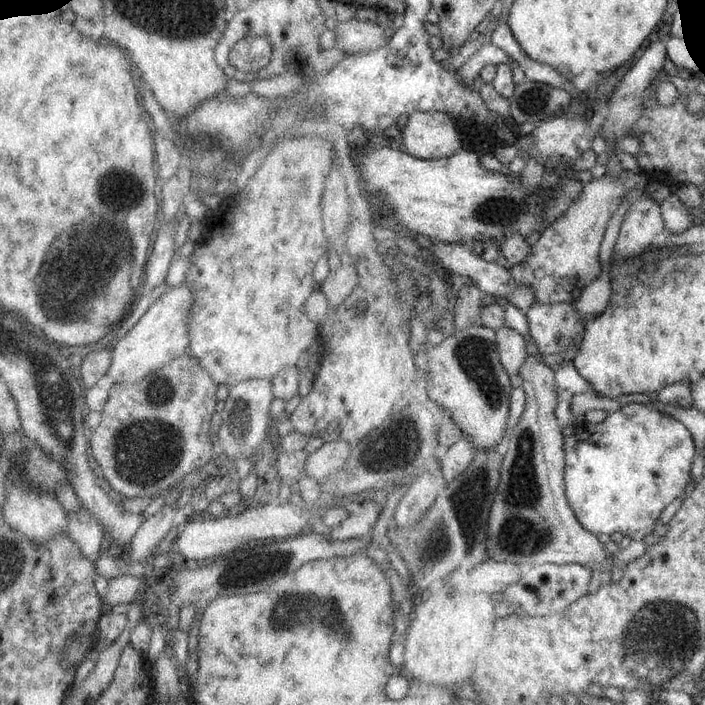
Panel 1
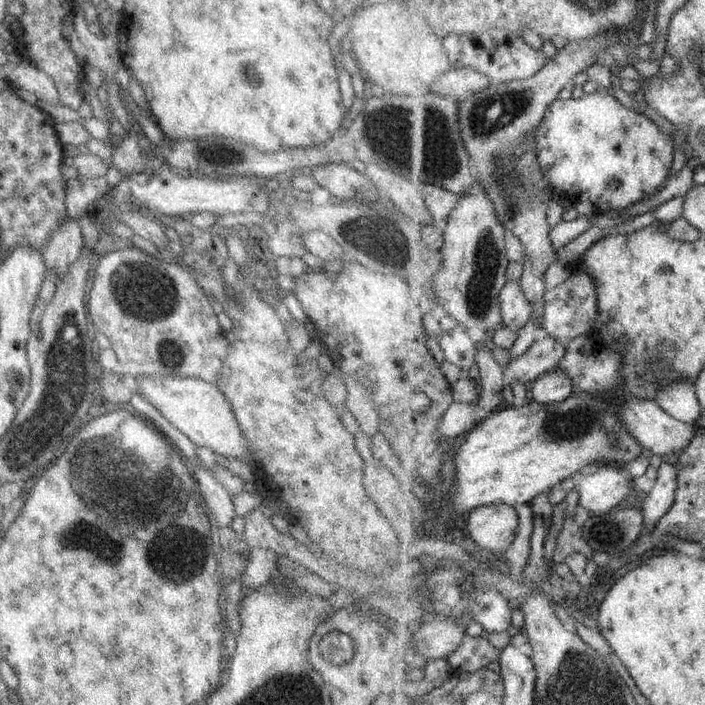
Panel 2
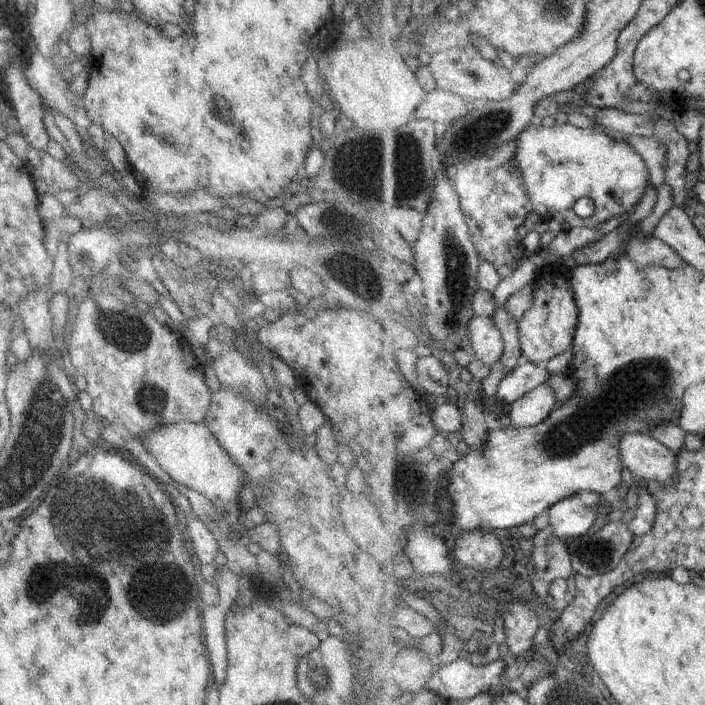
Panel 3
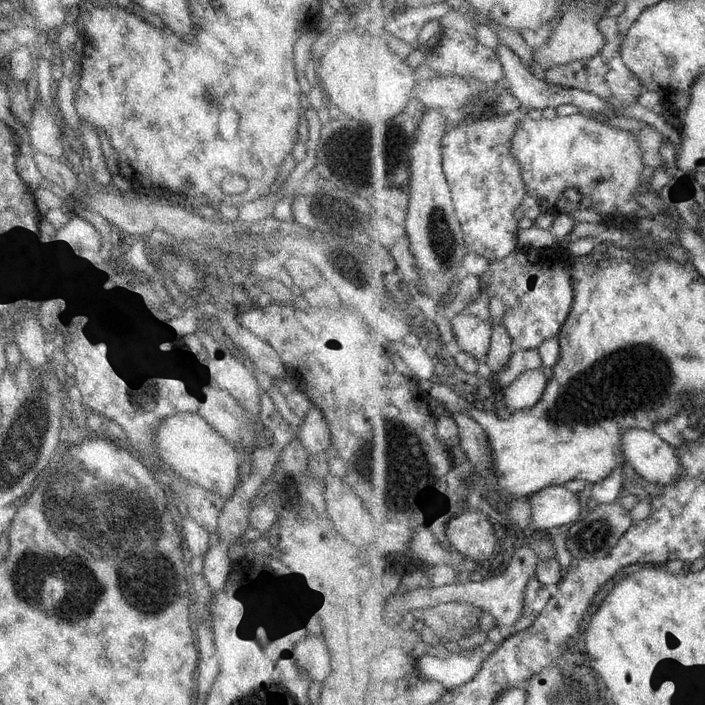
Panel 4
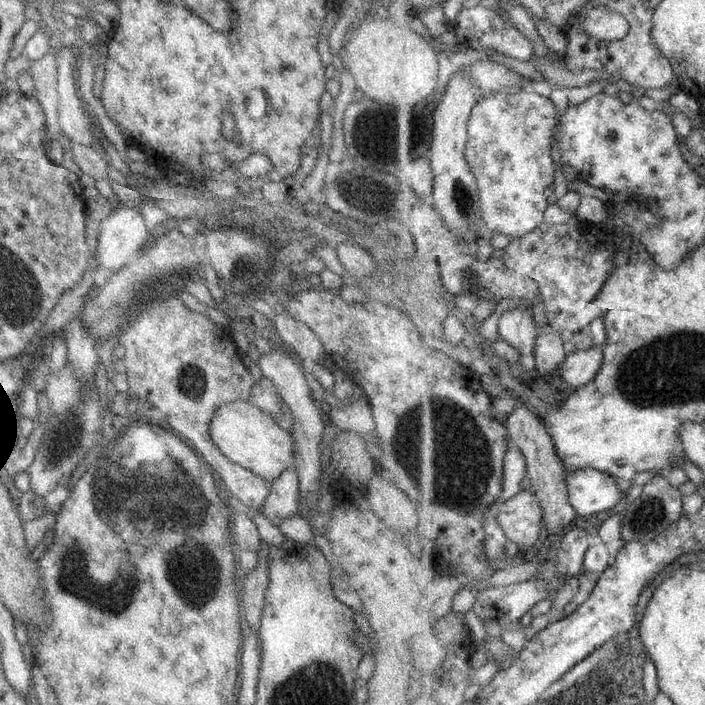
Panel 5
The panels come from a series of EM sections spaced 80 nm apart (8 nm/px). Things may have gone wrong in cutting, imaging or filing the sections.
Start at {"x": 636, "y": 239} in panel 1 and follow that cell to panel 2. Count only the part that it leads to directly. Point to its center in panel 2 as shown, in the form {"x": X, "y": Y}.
{"x": 680, "y": 400}

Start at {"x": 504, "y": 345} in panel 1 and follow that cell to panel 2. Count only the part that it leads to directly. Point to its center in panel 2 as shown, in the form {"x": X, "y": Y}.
{"x": 517, "y": 312}

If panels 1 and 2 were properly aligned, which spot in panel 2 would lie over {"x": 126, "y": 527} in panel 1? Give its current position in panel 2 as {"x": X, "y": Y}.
{"x": 101, "y": 224}

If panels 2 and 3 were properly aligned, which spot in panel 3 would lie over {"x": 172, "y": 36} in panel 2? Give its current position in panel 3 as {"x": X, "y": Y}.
{"x": 139, "y": 73}

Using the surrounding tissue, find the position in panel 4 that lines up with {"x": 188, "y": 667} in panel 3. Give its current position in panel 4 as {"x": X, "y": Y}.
{"x": 180, "y": 656}

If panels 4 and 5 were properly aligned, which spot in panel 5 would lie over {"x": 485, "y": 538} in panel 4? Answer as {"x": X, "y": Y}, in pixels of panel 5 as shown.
{"x": 533, "y": 523}

